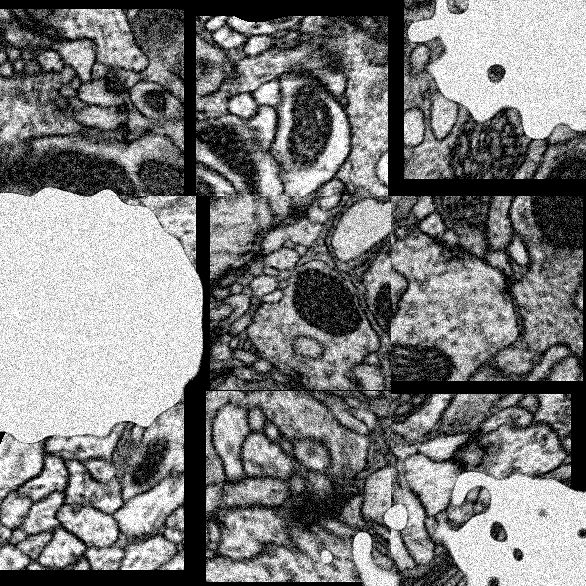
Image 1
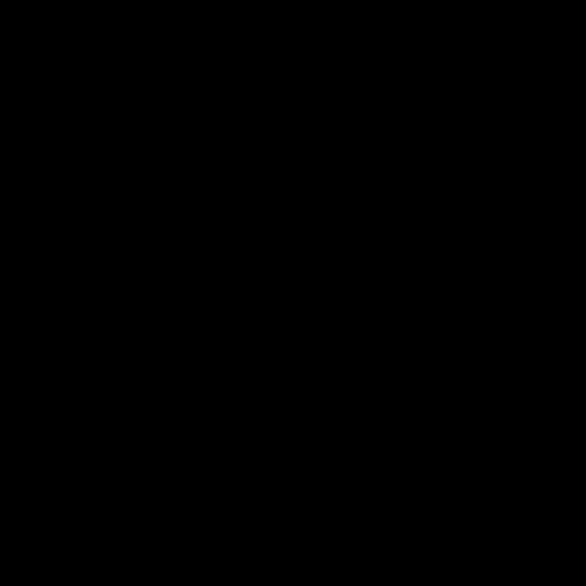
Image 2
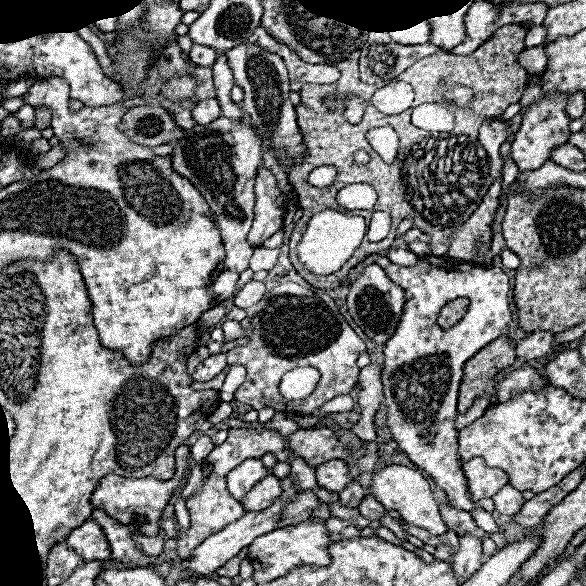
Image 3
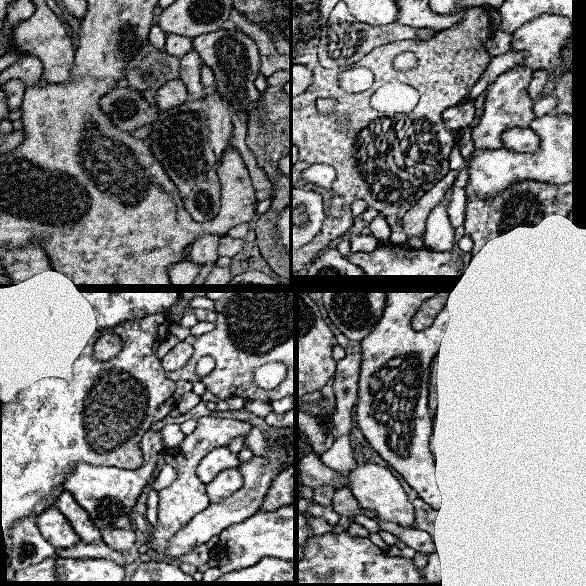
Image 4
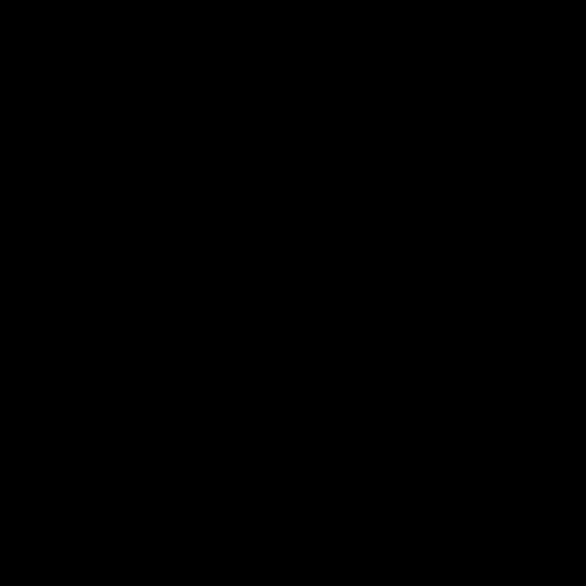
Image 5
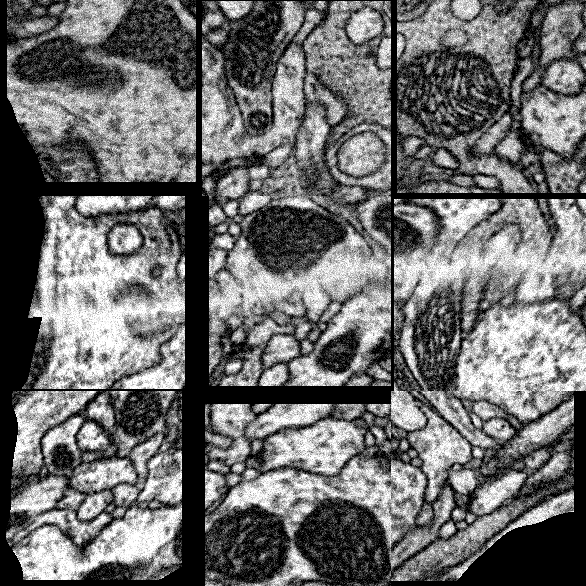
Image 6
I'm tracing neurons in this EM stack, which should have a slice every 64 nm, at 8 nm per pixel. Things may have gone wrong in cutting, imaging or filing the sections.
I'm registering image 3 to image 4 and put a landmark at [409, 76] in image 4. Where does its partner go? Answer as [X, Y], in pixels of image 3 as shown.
[449, 93]

